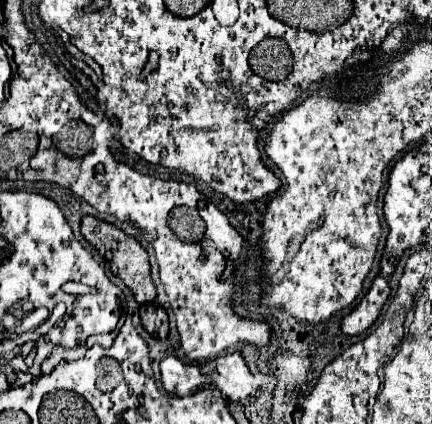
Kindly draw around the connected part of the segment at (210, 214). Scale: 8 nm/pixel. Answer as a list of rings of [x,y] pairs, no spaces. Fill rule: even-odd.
[[[208,203],[206,209],[202,209],[202,219],[206,221],[204,237],[210,239],[216,245],[218,251],[230,251],[230,257],[236,257],[236,247],[240,245],[238,231],[228,223],[226,215],[218,211],[214,203]],[[230,247],[230,249],[228,249]]]

